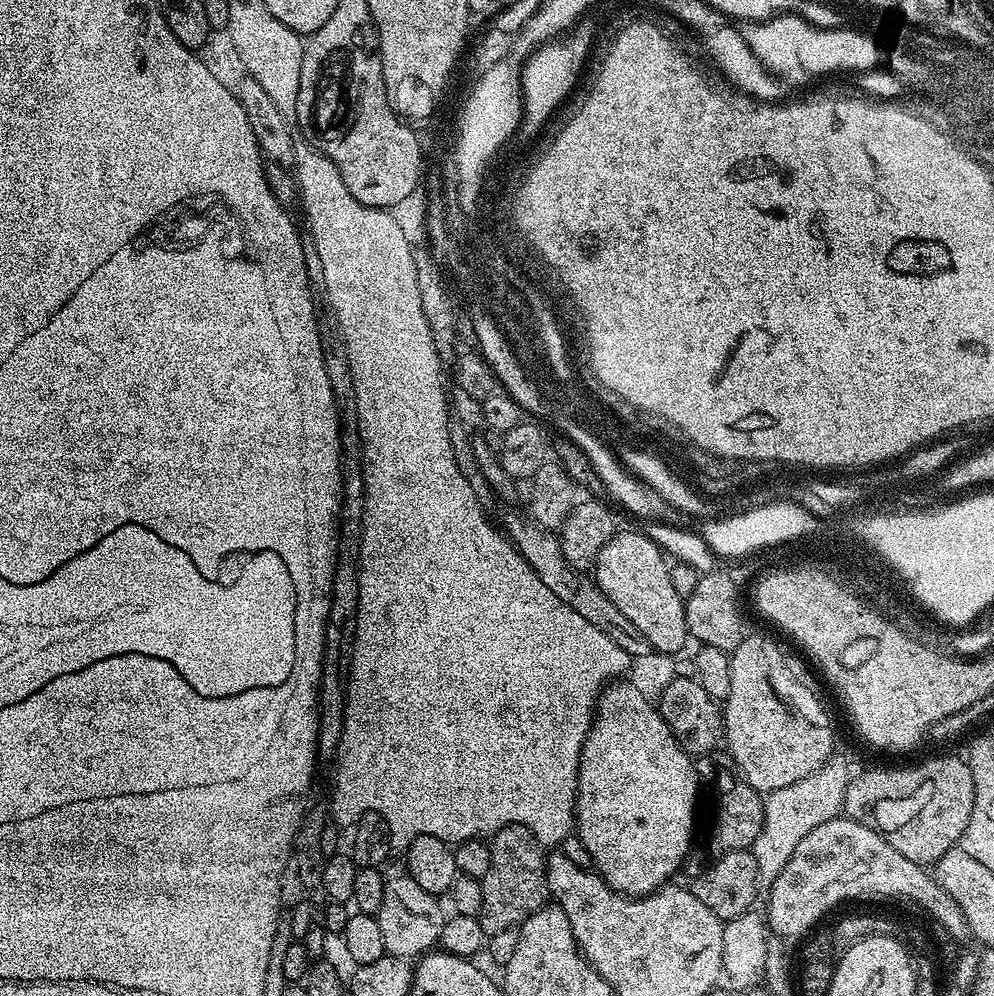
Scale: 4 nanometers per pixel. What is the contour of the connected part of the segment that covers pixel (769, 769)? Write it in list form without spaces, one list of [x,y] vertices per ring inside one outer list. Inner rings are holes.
[[[745,635],[744,640],[730,653],[730,694],[722,704],[724,717],[723,743],[736,759],[735,771],[754,789],[767,794],[806,778],[814,770],[833,759],[833,717],[806,716],[796,704],[776,692],[774,678],[770,678],[766,664],[767,635]]]

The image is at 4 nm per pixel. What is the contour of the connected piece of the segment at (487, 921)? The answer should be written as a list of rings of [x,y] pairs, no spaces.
[[[511,824],[491,837],[490,870],[486,870],[480,880],[482,906],[478,919],[485,937],[502,930],[519,929],[523,920],[549,903],[548,883],[544,873],[545,859],[545,845],[540,844],[526,826]]]

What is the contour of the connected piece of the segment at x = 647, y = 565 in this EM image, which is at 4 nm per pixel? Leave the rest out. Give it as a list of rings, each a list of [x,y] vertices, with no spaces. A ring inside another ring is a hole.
[[[617,531],[606,542],[606,546],[602,546],[596,559],[595,566],[600,572],[600,583],[597,586],[608,588],[610,602],[618,606],[618,610],[622,610],[622,614],[626,614],[626,618],[630,618],[634,626],[638,626],[638,630],[646,638],[649,649],[656,651],[657,648],[660,652],[680,654],[685,651],[684,643],[689,643],[690,640],[688,627],[684,621],[684,600],[675,592],[674,585],[670,583],[670,564],[664,559],[666,556],[661,547],[643,531]]]

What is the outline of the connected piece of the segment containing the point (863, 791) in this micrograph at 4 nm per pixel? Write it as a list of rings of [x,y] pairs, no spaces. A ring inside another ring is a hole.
[[[936,756],[909,768],[872,768],[848,781],[843,815],[869,827],[894,846],[899,854],[923,866],[935,865],[951,848],[963,841],[964,831],[974,810],[974,778],[967,759],[956,756]]]

